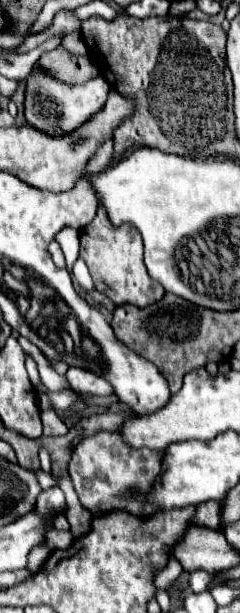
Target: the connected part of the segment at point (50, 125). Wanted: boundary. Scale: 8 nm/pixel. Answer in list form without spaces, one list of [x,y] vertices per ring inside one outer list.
[[[34,65],[32,73],[26,77],[26,99],[24,99],[24,115],[30,127],[50,135],[50,137],[62,137],[68,133],[78,131],[86,121],[92,119],[94,113],[102,111],[106,99],[108,99],[110,85],[104,81],[104,77],[94,77],[82,85],[68,85],[38,65]]]

